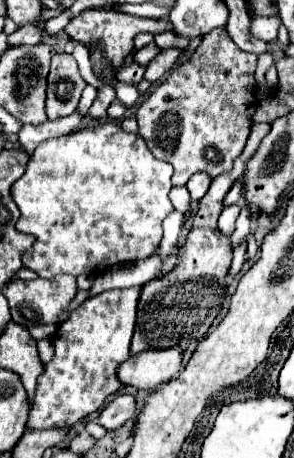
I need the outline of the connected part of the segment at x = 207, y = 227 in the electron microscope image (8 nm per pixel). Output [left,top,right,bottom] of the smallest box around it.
[132,123,270,355]

